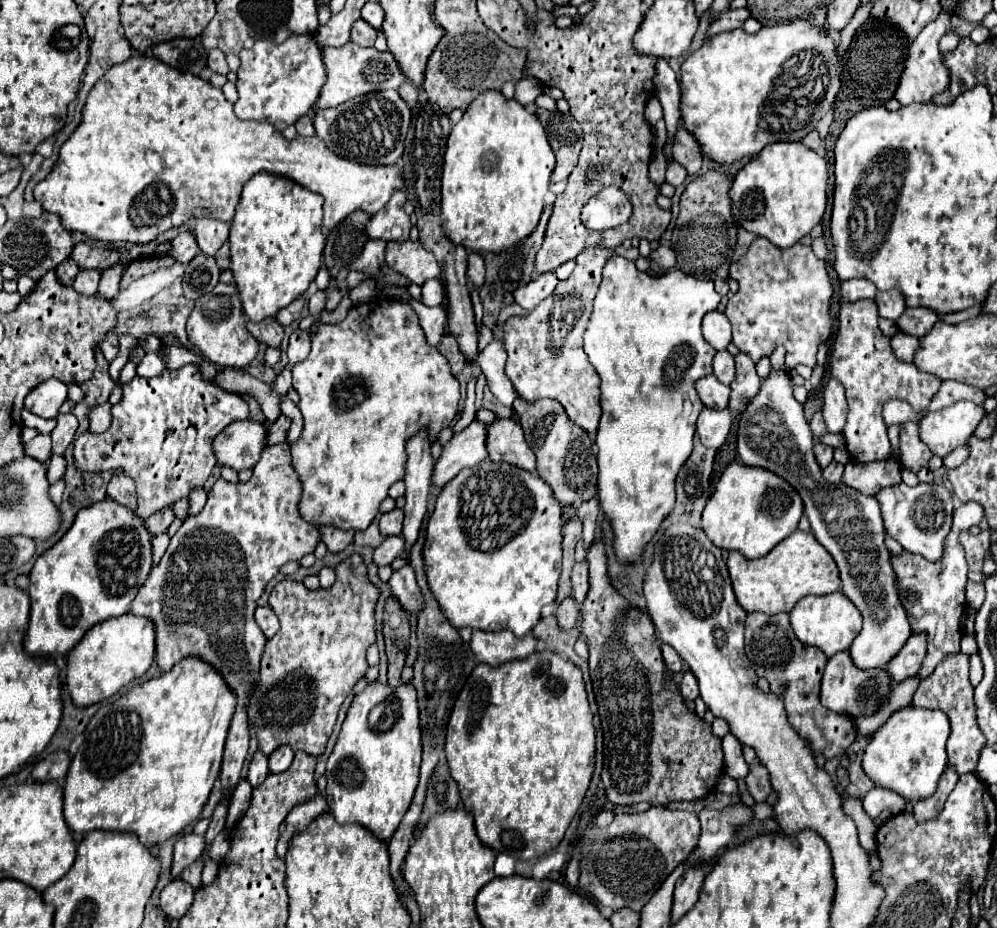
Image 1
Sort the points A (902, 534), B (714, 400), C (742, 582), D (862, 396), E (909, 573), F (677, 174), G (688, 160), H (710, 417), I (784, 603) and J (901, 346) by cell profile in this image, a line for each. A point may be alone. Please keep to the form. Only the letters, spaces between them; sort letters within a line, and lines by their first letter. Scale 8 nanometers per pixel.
A
B
C I
D
E
F
G
H
J

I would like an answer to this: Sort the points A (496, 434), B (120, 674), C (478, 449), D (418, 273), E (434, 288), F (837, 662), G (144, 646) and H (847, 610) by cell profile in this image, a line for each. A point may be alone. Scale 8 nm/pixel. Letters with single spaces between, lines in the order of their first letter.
A
B G
C
D
E
F
H

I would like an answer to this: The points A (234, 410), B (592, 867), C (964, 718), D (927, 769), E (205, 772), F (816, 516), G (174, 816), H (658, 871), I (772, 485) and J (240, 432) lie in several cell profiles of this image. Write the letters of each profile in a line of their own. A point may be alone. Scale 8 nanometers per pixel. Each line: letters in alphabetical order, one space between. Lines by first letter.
A
B H
C
D
E G
F
I
J

